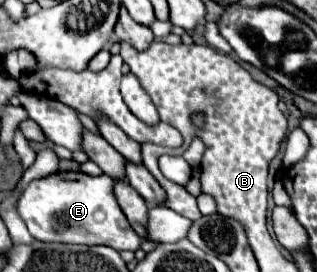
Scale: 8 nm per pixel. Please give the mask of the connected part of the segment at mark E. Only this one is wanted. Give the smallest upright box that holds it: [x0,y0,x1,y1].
[17,172,141,252]

